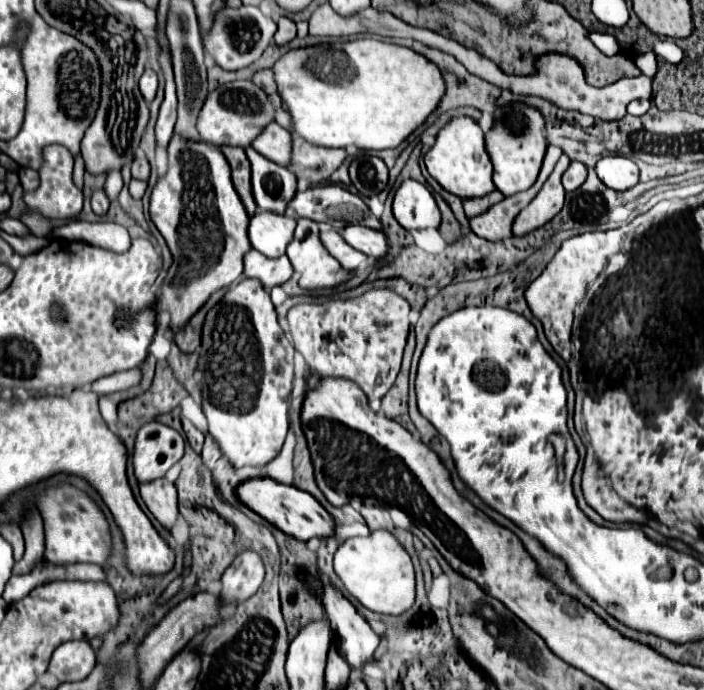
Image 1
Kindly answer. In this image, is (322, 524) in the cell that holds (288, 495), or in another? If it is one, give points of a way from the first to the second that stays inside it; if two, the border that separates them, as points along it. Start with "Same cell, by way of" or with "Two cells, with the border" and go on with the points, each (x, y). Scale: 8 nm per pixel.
Same cell, by way of (306, 507)

